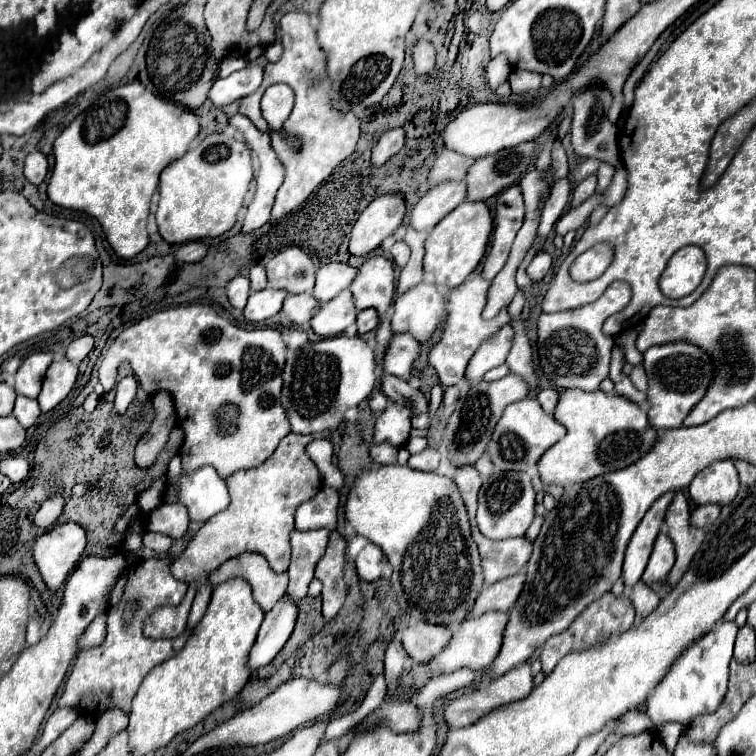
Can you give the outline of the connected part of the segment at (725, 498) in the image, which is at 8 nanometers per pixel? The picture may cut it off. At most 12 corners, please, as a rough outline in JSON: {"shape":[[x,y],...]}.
{"shape":[[717,460],[689,484],[693,504],[725,506],[739,490],[733,460]]}

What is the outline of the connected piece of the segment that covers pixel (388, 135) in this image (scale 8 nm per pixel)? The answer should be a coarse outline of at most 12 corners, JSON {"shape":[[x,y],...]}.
{"shape":[[403,128],[387,130],[373,148],[373,166],[383,166],[405,146]]}

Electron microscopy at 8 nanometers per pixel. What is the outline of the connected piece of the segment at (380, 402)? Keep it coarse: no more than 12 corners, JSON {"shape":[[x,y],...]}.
{"shape":[[381,390],[369,396],[369,408],[381,412],[387,406],[387,396]]}

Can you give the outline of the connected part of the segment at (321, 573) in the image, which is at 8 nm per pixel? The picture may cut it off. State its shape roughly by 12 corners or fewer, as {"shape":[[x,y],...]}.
{"shape":[[333,530],[315,578],[323,584],[323,618],[337,616],[347,598],[343,580],[347,540]]}

